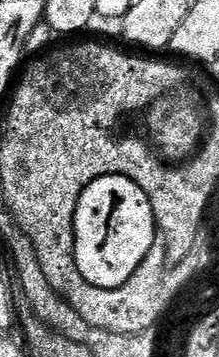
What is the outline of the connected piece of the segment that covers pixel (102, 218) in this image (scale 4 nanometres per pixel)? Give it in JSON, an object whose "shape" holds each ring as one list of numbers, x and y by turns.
{"shape":[[106,175,94,179,81,193,79,204,75,210,75,260,77,269,89,285,97,285,101,289,117,289,137,273,143,263,148,262,151,246,157,243,157,228,151,197,129,177,124,175]]}

